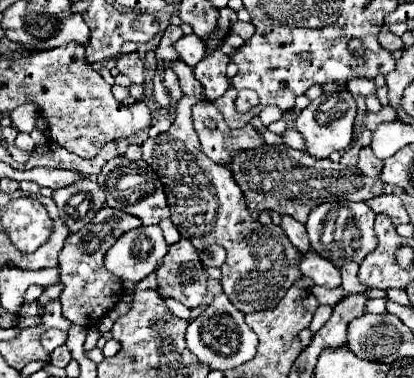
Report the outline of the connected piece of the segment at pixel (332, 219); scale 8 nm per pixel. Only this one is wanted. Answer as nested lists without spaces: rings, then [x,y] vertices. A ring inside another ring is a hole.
[[[326,202],[316,206],[306,222],[310,246],[314,252],[330,260],[334,266],[342,266],[350,260],[364,260],[368,252],[372,252],[378,244],[374,234],[374,218],[376,214],[364,202]]]

